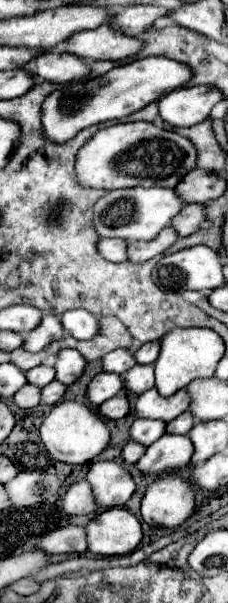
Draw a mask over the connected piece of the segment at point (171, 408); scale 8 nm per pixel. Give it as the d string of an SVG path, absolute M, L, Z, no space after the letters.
M155 388L143 392L137 398L135 412L139 418L153 418L153 420L163 420L171 422L179 414L183 414L189 408L189 396L185 390L179 390L177 394L163 398Z

